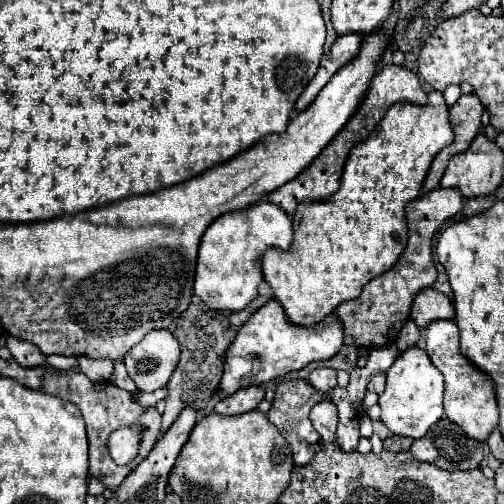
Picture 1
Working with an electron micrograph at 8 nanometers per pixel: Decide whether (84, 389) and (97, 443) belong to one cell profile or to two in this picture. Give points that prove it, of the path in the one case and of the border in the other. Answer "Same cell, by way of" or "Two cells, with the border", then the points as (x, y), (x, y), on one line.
Same cell, by way of (88, 416)

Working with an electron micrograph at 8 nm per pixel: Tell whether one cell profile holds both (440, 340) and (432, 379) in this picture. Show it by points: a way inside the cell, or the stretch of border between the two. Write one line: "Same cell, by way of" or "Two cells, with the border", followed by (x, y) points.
Two cells, with the border (425, 350), (431, 358), (433, 365), (437, 367), (444, 377), (443, 405), (445, 415)

